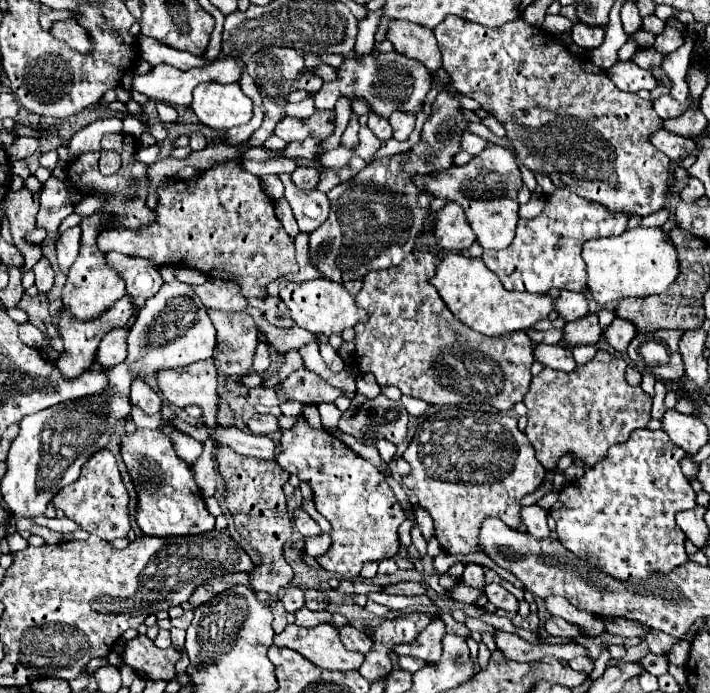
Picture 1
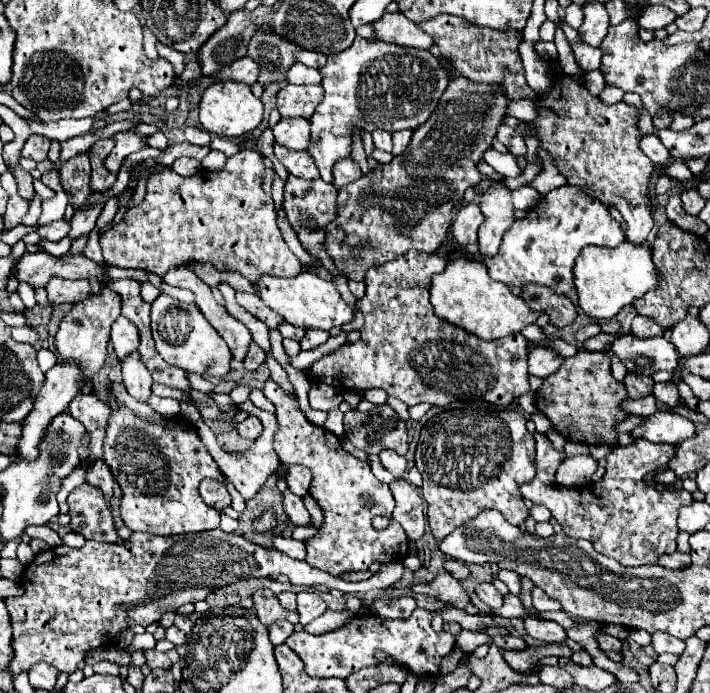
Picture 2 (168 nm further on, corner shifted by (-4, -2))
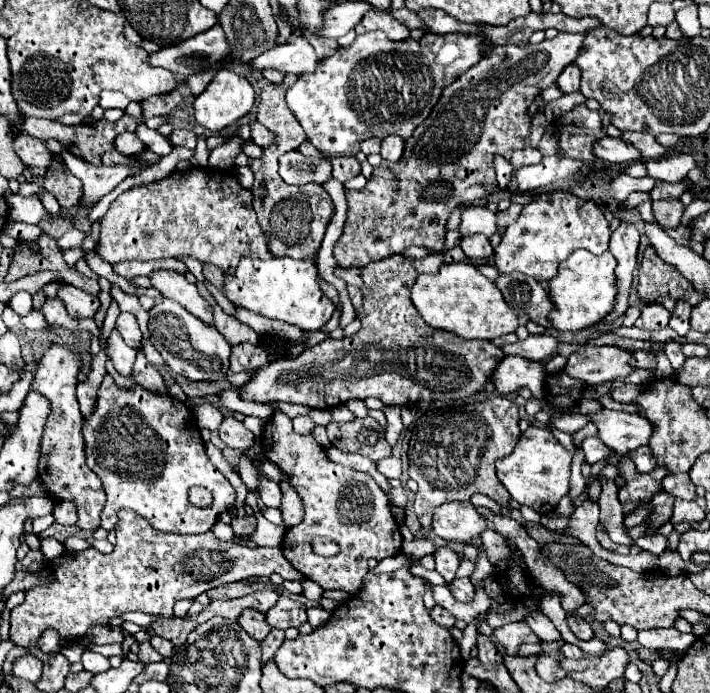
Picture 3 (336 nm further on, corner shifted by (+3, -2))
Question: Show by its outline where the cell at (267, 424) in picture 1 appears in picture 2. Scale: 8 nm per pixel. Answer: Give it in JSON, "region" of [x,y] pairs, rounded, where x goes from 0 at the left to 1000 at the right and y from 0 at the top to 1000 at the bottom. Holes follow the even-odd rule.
{"region":[[[352,599],[349,605],[344,605],[341,610],[332,613],[332,622],[335,622],[338,631],[344,631],[344,633],[355,633],[355,636],[358,636],[358,633],[369,625],[369,610],[366,610],[363,602]]]}

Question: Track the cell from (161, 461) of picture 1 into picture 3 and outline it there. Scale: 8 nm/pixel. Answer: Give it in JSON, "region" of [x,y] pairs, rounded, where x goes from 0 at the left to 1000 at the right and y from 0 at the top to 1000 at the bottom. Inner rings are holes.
{"region":[[[148,541],[139,570],[137,587],[128,602],[117,608],[117,631],[120,631],[120,657],[123,671],[134,685],[145,694],[145,706],[151,711],[151,726],[142,737],[142,760],[151,766],[162,763],[165,758],[165,737],[185,734],[201,749],[213,755],[215,763],[232,769],[289,769],[294,766],[308,740],[323,737],[331,726],[331,706],[320,694],[320,688],[303,677],[289,654],[289,639],[280,628],[280,616],[275,610],[275,599],[269,590],[246,573],[221,573],[196,556],[185,564],[170,564],[156,541]],[[272,700],[286,700],[300,711],[300,729],[292,734],[280,734],[263,720],[263,709]]]}

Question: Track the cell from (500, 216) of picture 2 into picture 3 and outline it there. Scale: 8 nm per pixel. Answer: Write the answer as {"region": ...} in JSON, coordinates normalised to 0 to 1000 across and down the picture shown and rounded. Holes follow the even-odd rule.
{"region":[[[669,338],[652,342],[646,348],[649,359],[655,362],[655,368],[663,374],[663,377],[677,377],[677,374],[689,374],[692,365],[694,365],[694,356],[689,351],[689,342],[683,342],[680,338]]]}

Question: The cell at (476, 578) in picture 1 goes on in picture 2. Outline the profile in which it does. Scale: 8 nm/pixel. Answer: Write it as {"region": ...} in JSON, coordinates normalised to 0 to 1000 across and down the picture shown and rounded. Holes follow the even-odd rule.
{"region":[[[628,807],[628,810],[625,810],[625,821],[628,821],[637,833],[642,833],[645,838],[651,838],[651,835],[659,835],[659,833],[662,833],[662,824],[659,824],[659,818],[656,818],[651,810]]]}

